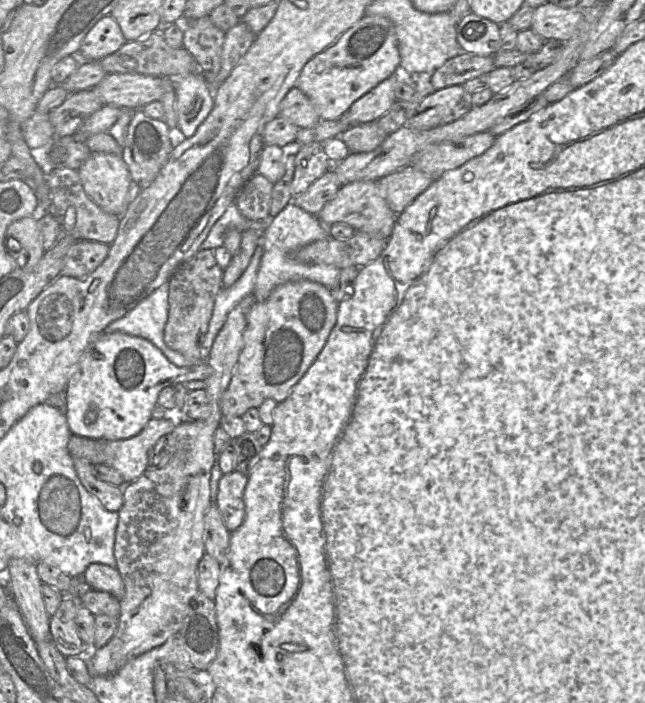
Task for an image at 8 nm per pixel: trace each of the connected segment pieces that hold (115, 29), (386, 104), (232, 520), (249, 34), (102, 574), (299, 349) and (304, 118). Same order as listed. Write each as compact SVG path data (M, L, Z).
M111 15L100 18L81 42L78 56L84 61L98 61L125 44L119 24Z
M393 74L354 102L346 111L353 125L377 121L389 110L396 102L396 82Z
M238 471L222 475L219 481L216 505L229 532L234 532L244 521L243 495L247 482L248 476Z
M239 21L234 27L225 32L217 86L226 80L233 68L251 47L256 36L242 21Z
M92 563L86 568L82 578L87 588L108 592L119 601L125 594L125 585L117 568Z
M300 280L277 286L263 302L257 302L251 309L243 333L243 349L233 371L231 381L221 401L223 416L241 417L248 409L258 409L267 399L283 402L290 389L298 383L313 364L332 331L337 317L338 303L325 286Z
M297 87L290 89L281 101L278 116L286 118L298 128L310 128L320 121L311 101Z

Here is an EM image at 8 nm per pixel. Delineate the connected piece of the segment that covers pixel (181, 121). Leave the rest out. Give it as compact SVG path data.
M199 73L180 76L173 82L176 94L177 129L185 138L190 138L213 108L213 89Z

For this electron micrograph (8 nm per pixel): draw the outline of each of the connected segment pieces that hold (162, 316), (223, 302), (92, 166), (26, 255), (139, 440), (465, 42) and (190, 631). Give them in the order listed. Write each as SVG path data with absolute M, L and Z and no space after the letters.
M165 282L125 316L109 324L104 333L122 332L146 339L175 366L192 366L182 354L168 348L164 342L163 332L169 312L168 292L169 282Z
M260 244L241 277L232 286L221 288L217 293L208 330L201 343L202 361L207 361L213 342L225 324L228 314L245 296L253 293L262 255L263 248Z
M95 152L78 169L88 197L102 210L121 217L132 201L134 185L119 155Z
M37 216L12 222L5 235L5 249L13 259L15 269L31 269L45 252L38 228Z
M166 409L162 419L151 418L134 437L114 441L97 440L103 444L103 448L93 463L112 467L126 484L131 483L148 469L149 456L158 439L170 434L180 422L171 410Z
M470 12L457 24L456 40L464 53L493 56L501 49L500 26Z
M198 590L189 602L188 613L178 633L183 638L193 668L196 671L206 672L207 674L207 670L215 660L219 649L215 602Z

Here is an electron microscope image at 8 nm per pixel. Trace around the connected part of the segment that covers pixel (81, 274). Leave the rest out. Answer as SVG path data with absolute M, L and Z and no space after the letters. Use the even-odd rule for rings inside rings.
M78 240L68 250L61 276L83 279L107 258L110 246L96 241Z

